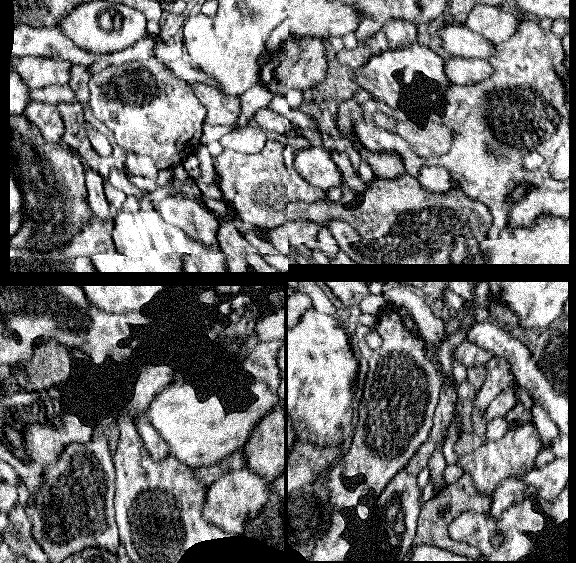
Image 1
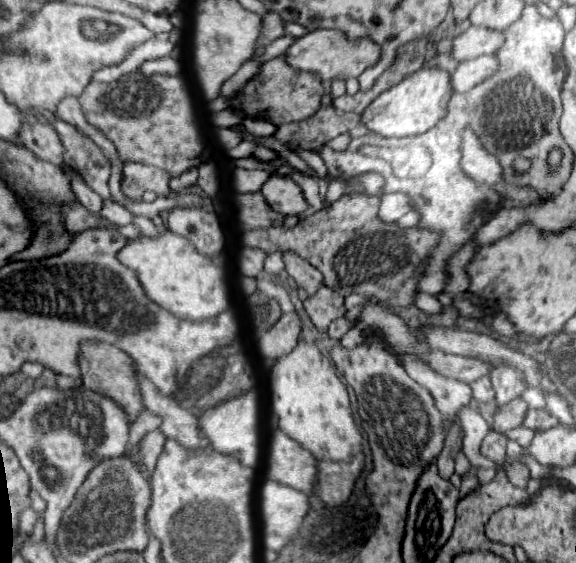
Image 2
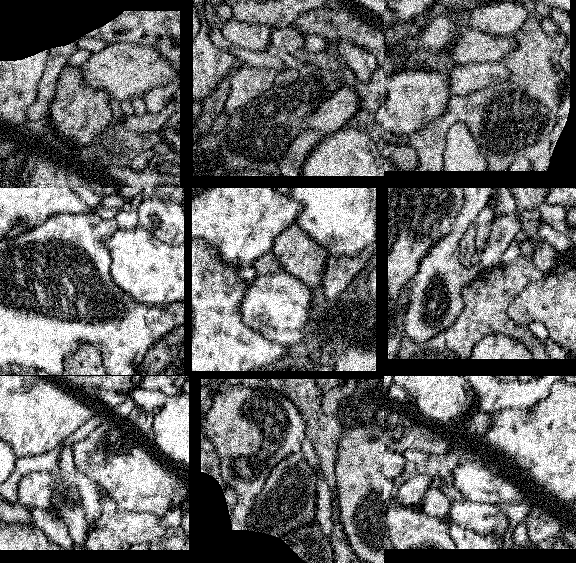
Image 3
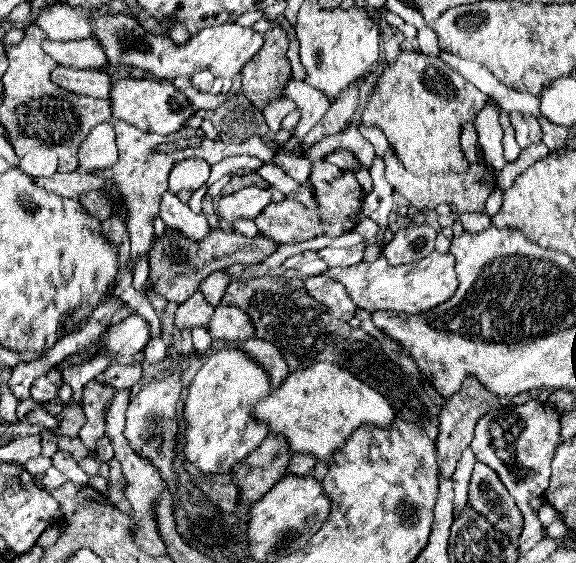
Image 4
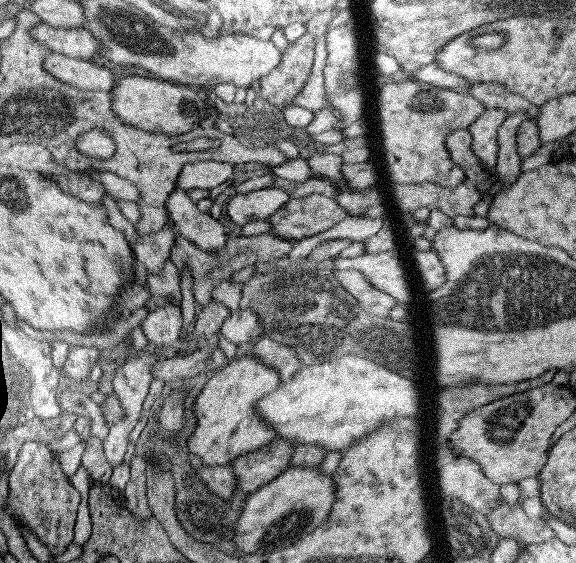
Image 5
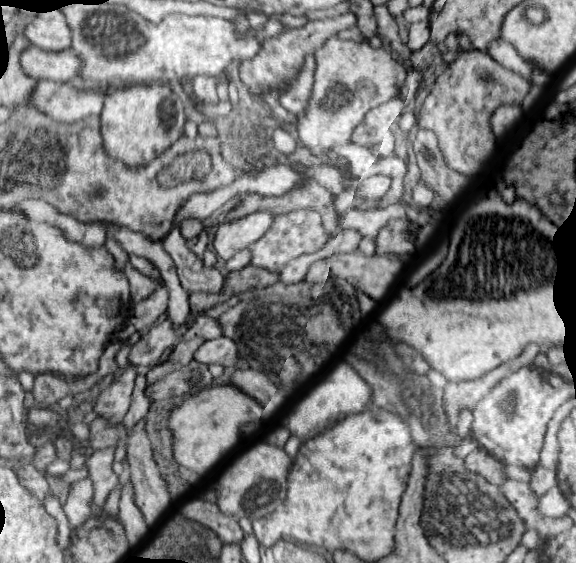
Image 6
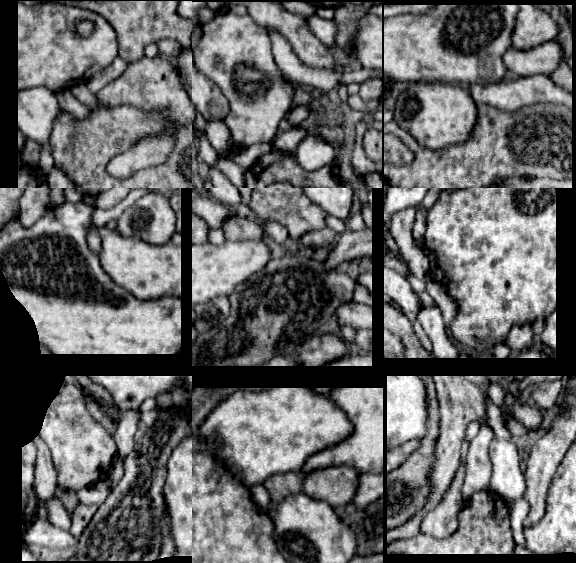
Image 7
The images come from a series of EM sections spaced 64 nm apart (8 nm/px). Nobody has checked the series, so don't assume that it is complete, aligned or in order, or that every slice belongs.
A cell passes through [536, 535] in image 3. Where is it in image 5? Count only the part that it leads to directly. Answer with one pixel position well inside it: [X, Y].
[78, 366]

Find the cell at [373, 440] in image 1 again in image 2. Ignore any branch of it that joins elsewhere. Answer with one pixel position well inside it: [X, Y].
[398, 415]

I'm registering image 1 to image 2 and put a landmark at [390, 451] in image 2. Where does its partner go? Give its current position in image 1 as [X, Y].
[375, 436]

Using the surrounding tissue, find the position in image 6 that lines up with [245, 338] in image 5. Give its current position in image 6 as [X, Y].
[232, 362]

